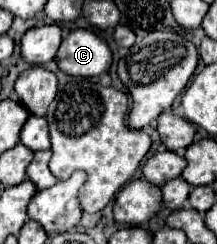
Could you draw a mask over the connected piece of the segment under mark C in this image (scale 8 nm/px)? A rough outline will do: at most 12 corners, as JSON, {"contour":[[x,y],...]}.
{"contour":[[72,30],[56,64],[70,76],[110,70],[110,46],[92,30]]}

